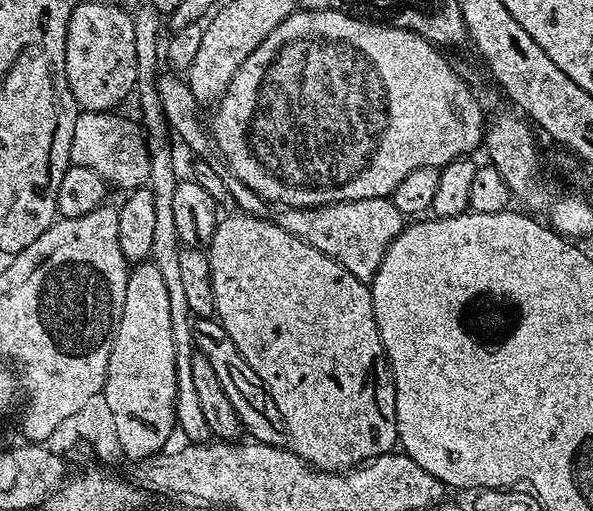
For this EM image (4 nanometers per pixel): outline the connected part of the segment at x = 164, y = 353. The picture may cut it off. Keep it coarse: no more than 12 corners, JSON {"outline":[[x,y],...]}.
{"outline":[[152,260],[129,271],[107,364],[126,459],[175,434],[170,301]]}

